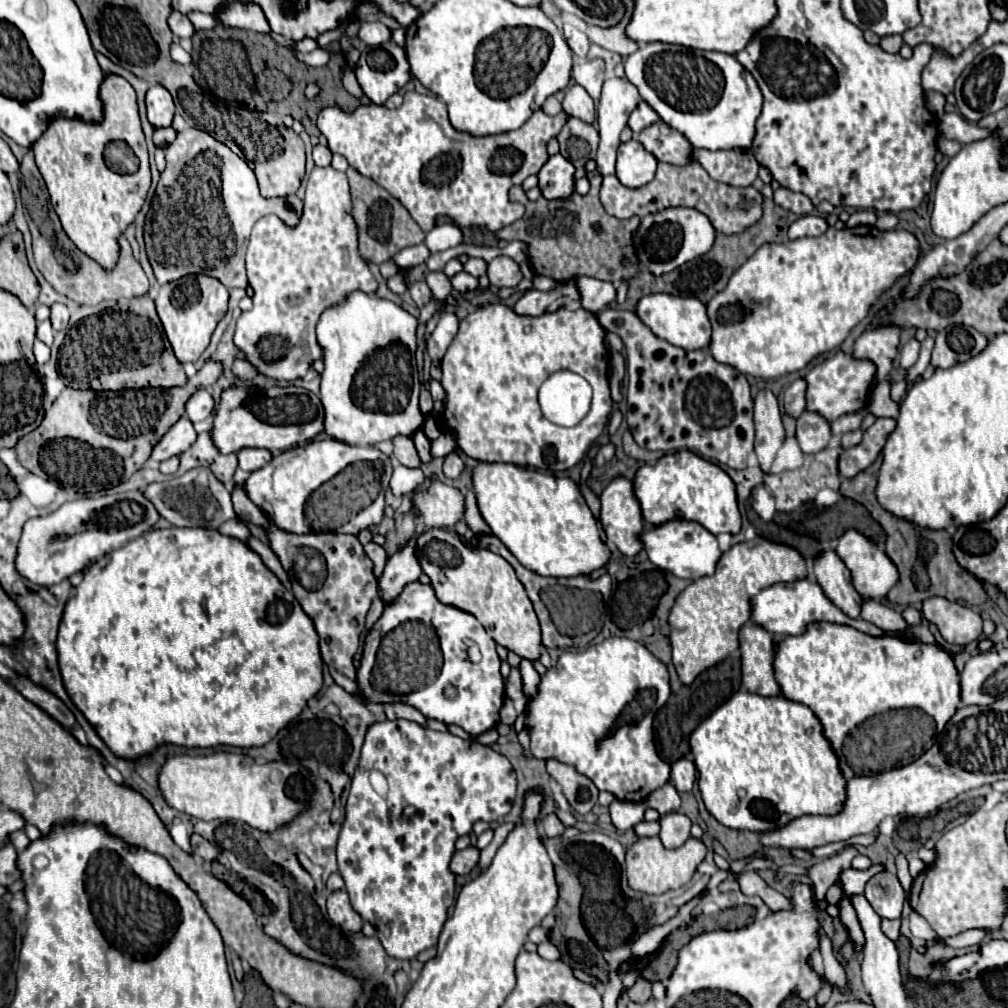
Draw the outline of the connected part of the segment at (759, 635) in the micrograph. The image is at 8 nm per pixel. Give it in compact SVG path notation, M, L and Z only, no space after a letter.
M746 622L740 630L742 648L742 682L750 692L760 696L780 696L782 688L774 678L774 650L778 640L774 634L758 626L756 622Z

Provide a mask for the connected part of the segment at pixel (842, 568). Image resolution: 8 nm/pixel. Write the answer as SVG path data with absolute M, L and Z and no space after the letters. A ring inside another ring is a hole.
M828 548L814 558L814 576L826 596L838 608L842 608L842 612L846 612L850 618L858 618L860 594L854 590L854 584L850 582L850 570L846 570L846 564L842 558L838 558L834 548Z

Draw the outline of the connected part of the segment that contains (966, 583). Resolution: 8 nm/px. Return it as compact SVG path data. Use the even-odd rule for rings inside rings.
M860 472L854 478L844 478L840 492L844 496L854 498L856 502L864 504L868 508L868 512L882 524L882 528L888 534L886 554L892 558L892 562L900 570L900 580L888 592L888 600L892 604L912 606L912 604L924 602L930 596L944 596L948 600L962 600L964 598L964 602L968 602L968 604L982 604L988 598L984 588L982 588L982 582L978 582L970 572L960 568L960 564L956 562L956 558L952 554L952 538L950 538L948 530L922 528L910 520L898 518L898 516L882 510L882 506L876 500L876 494L874 494L876 484L878 484L876 474ZM962 588L964 588L964 596L962 596Z

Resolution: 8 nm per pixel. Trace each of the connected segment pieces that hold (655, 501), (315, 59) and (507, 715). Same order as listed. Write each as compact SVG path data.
M690 450L666 454L654 468L642 466L634 478L634 494L640 502L644 520L652 526L662 526L674 518L686 518L702 524L714 536L724 532L738 534L742 526L736 504L736 488L730 476Z
M316 48L316 50L308 52L308 54L296 54L296 58L302 60L302 62L306 62L306 64L310 64L310 66L324 66L324 64L330 62L330 58L332 58L334 54L336 54L334 50Z
M506 698L500 711L500 723L513 725L516 720L516 710L513 702Z

